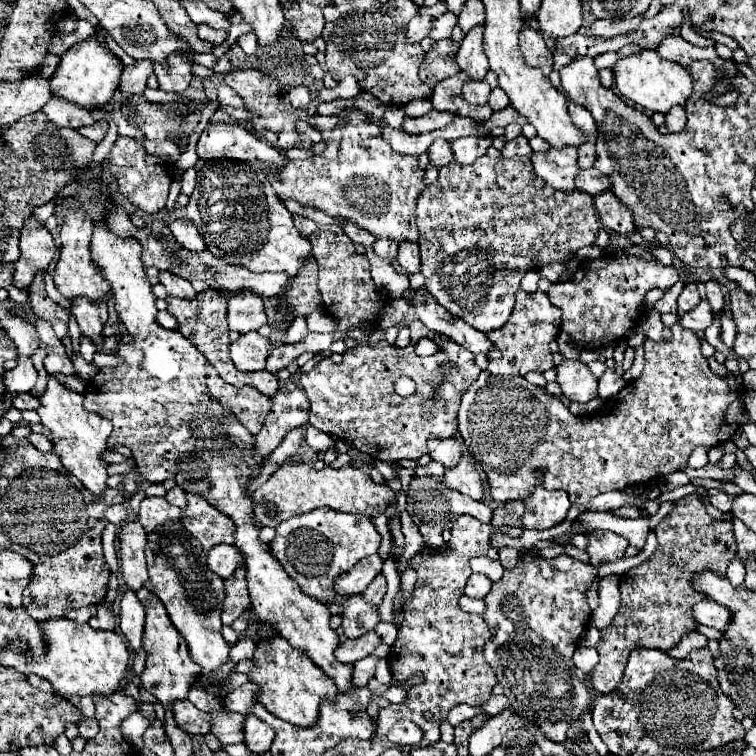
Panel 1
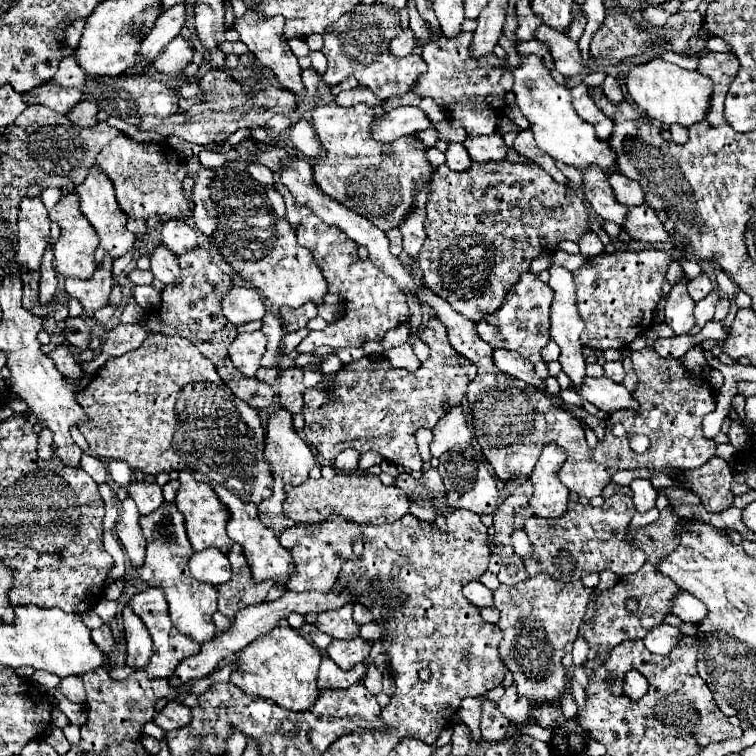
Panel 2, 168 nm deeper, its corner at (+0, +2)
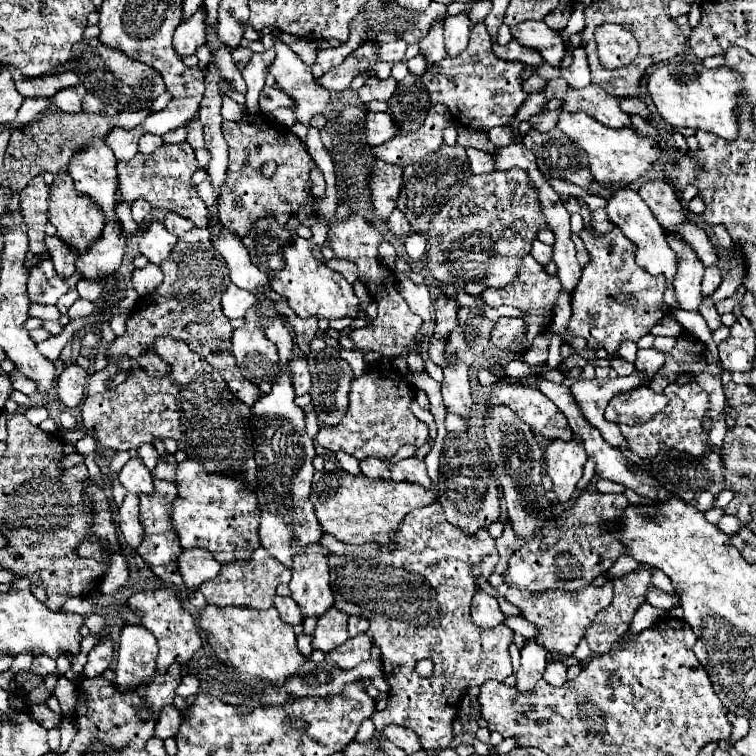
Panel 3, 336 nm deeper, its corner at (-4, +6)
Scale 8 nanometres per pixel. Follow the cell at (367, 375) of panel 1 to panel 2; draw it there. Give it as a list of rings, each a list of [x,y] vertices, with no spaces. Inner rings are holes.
[[[432,318],[426,329],[420,331],[420,339],[430,347],[430,359],[416,373],[394,369],[382,355],[368,355],[344,365],[336,373],[336,389],[332,393],[326,393],[322,385],[304,393],[302,413],[306,419],[306,441],[324,459],[334,461],[340,451],[350,447],[358,453],[376,451],[406,471],[422,471],[414,433],[422,427],[434,427],[440,421],[444,401],[462,403],[470,383],[470,361],[462,359],[454,347],[450,347],[446,327],[440,319]]]

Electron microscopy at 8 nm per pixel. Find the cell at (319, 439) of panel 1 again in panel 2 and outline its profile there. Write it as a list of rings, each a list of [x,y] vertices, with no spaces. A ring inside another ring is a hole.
[[[288,367],[280,375],[280,403],[286,407],[292,415],[302,413],[302,395],[304,395],[304,383],[302,383],[302,369],[300,367]]]

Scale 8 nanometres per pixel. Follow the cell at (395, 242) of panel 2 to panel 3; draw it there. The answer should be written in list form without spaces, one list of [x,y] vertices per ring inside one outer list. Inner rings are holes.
[[[398,209],[392,211],[392,215],[386,219],[386,225],[394,237],[406,237],[410,233],[410,223]]]

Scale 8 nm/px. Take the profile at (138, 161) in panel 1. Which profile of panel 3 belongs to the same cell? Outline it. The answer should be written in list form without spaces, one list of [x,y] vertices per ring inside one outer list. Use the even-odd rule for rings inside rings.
[[[164,143],[154,153],[142,155],[136,153],[130,161],[118,161],[118,179],[120,179],[120,193],[126,201],[146,199],[152,207],[174,211],[186,219],[190,219],[196,227],[206,227],[208,223],[208,209],[204,201],[198,197],[198,189],[192,185],[192,173],[198,169],[194,149],[184,143]]]

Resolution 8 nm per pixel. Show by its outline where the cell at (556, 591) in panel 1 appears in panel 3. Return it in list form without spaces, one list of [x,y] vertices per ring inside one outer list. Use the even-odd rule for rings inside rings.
[[[606,581],[602,587],[592,583],[592,585],[578,589],[578,591],[550,589],[550,591],[542,591],[542,593],[532,593],[532,591],[528,593],[528,591],[518,591],[514,587],[508,587],[504,597],[514,607],[518,607],[520,615],[526,621],[530,621],[538,627],[538,635],[532,641],[542,643],[542,647],[546,647],[546,651],[552,655],[566,655],[568,657],[576,651],[580,639],[586,633],[586,627],[596,617],[596,613],[600,609],[604,609],[606,605],[610,605],[610,593],[612,593],[612,585],[610,585],[610,581]]]

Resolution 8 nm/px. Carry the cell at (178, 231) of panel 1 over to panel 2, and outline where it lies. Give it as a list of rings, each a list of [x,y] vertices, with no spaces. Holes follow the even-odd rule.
[[[168,219],[162,225],[162,243],[168,243],[170,249],[180,255],[182,251],[188,251],[190,247],[198,245],[198,235],[196,231],[182,219]]]

